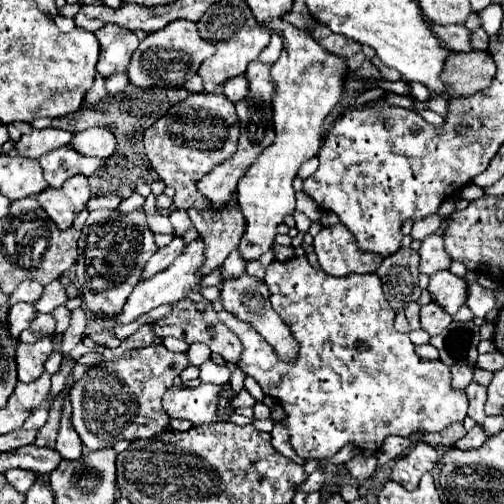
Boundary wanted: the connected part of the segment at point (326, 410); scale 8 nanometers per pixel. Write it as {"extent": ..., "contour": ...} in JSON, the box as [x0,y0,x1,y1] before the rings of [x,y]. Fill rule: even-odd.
{"extent":[218,255,468,459],"contour":[[[300,255],[290,261],[270,263],[266,267],[264,281],[270,289],[272,309],[284,319],[292,331],[292,337],[300,345],[294,361],[282,361],[276,357],[276,351],[268,347],[260,334],[232,313],[222,309],[218,317],[242,341],[242,371],[254,377],[262,391],[276,397],[286,411],[284,423],[290,427],[290,443],[298,457],[326,459],[336,455],[346,443],[354,443],[360,449],[378,451],[384,437],[388,435],[408,437],[416,431],[442,431],[450,423],[462,421],[466,417],[468,401],[464,391],[452,391],[450,369],[442,361],[428,361],[418,357],[410,337],[394,329],[394,311],[384,297],[382,281],[378,275],[368,273],[334,277],[324,273],[320,267],[312,267],[308,257]],[[358,341],[366,343],[370,349],[358,353],[354,349]]]}

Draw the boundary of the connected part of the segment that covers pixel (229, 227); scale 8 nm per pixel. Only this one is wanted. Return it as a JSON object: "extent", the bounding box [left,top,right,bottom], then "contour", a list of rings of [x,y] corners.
{"extent":[188,207,244,275],"contour":[[[238,207],[226,209],[218,215],[214,211],[190,209],[188,215],[206,245],[204,263],[198,269],[198,273],[210,275],[238,247],[240,237],[244,233],[244,219],[242,219]]]}

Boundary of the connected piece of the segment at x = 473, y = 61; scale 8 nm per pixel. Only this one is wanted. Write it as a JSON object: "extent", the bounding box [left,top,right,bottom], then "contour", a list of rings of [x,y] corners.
{"extent":[442,51,496,97],"contour":[[[488,51],[474,53],[456,53],[448,59],[446,69],[442,73],[442,81],[446,83],[446,93],[454,97],[470,97],[476,95],[488,85],[492,85],[496,77],[496,63]]]}

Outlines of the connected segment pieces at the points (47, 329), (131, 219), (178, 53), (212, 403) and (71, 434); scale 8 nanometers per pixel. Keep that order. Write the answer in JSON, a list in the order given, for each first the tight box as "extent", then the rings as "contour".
[{"extent":[20,313,56,343],"contour":[[[38,313],[38,317],[30,323],[30,327],[24,329],[24,333],[20,333],[20,341],[32,343],[44,335],[52,335],[54,325],[56,325],[56,319],[52,319],[52,313]]]},{"extent":[76,209,156,315],"contour":[[[118,209],[90,211],[86,225],[82,227],[76,263],[76,283],[88,311],[106,315],[120,313],[136,283],[142,281],[144,265],[156,251],[154,231],[148,227],[142,209],[132,213],[122,213]]]},{"extent":[128,21,214,89],"contour":[[[172,21],[164,29],[150,33],[144,41],[140,41],[132,61],[128,65],[130,83],[138,89],[154,89],[154,87],[184,87],[188,77],[192,77],[200,63],[214,53],[214,45],[204,41],[198,35],[196,23],[192,21]]]},{"extent":[162,383,218,425],"contour":[[[206,383],[196,389],[172,387],[164,393],[162,405],[172,419],[188,419],[192,425],[218,421],[216,397],[210,397],[210,385]]]},{"extent":[56,401,82,461],"contour":[[[70,401],[64,403],[64,411],[62,411],[62,421],[60,421],[60,431],[58,431],[58,437],[56,437],[56,451],[62,455],[62,459],[66,461],[76,461],[76,457],[82,455],[82,445],[80,445],[80,437],[78,433],[72,429],[72,423],[70,423],[70,413],[72,413],[72,407],[70,407]]]}]

